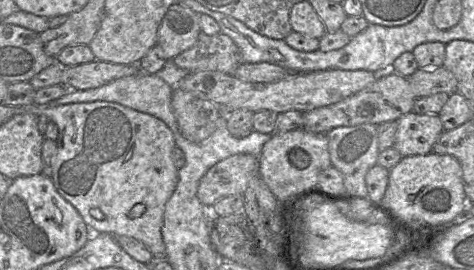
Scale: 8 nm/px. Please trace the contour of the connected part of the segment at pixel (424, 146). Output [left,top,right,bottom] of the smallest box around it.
[394,112,444,157]

